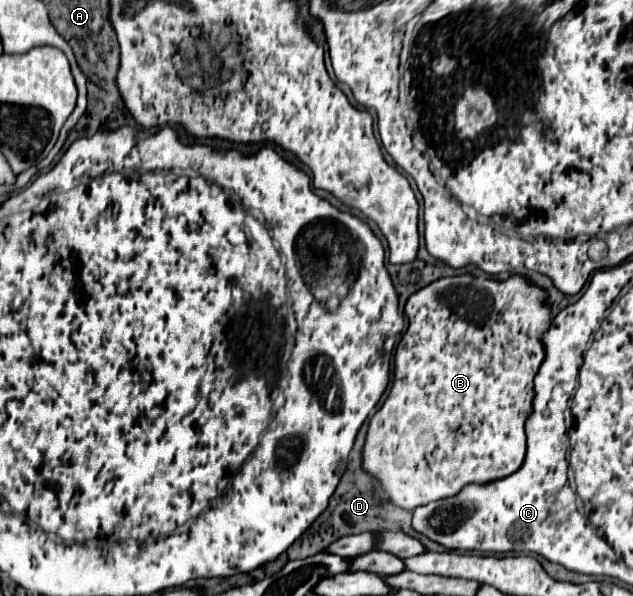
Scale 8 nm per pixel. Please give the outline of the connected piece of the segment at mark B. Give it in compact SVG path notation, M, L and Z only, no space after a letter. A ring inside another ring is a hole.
M515 275L507 281L495 281L489 277L445 277L431 285L427 285L423 291L415 293L407 305L405 313L409 317L409 327L405 335L401 337L395 353L395 383L389 391L389 397L385 399L383 407L371 417L369 421L369 433L363 449L363 467L369 471L375 479L381 481L383 489L387 491L391 503L403 509L415 509L421 503L431 503L433 499L445 499L457 495L465 485L469 483L489 483L495 479L503 479L511 473L515 473L525 457L525 419L531 413L531 401L533 401L533 379L539 371L539 365L545 357L543 345L539 337L549 329L551 317L547 317L547 305L543 305L543 297L547 293L539 291L539 287L529 285L523 277Z

